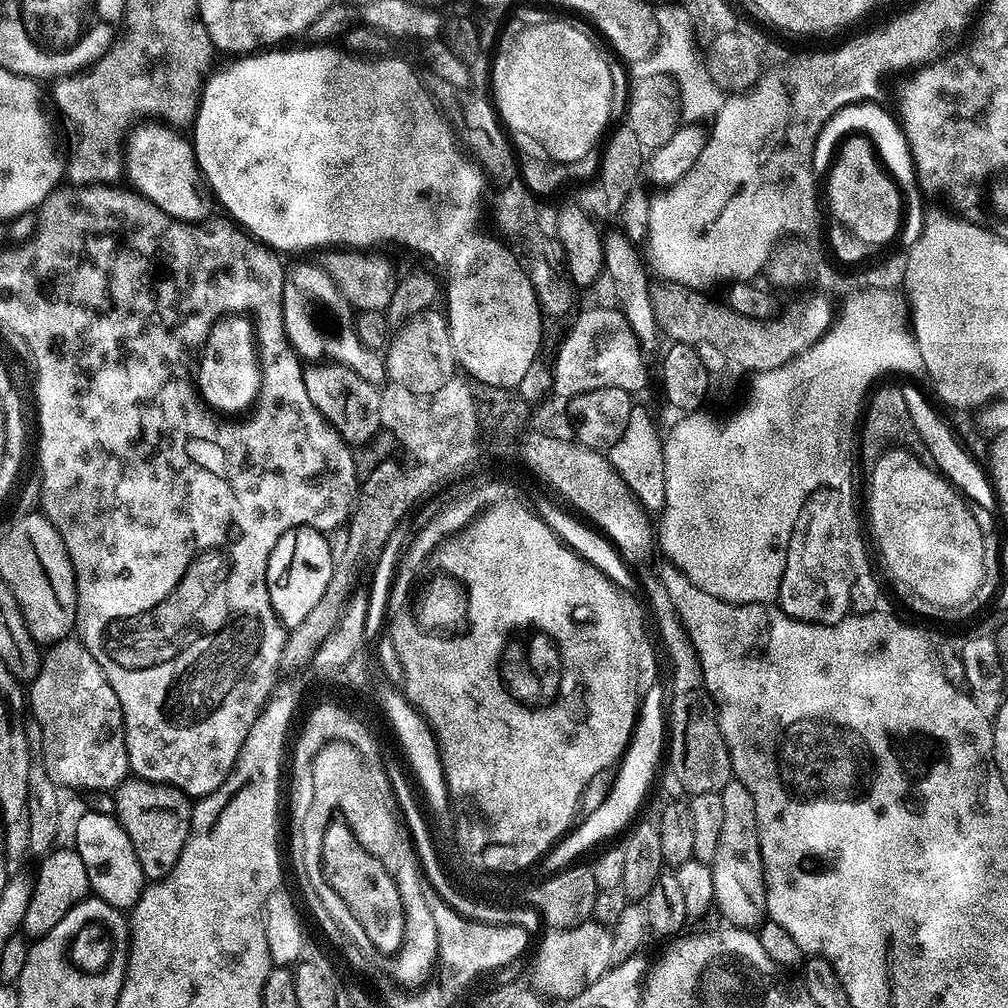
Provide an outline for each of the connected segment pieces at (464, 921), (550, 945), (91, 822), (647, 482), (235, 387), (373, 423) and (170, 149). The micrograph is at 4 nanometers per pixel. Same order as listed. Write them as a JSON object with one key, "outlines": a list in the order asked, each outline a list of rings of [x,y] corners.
{"outlines":[[[[427,878],[421,879],[420,885],[426,898],[426,906],[430,906],[430,918],[434,918],[436,936],[444,936],[444,952],[439,955],[439,959],[444,968],[449,965],[456,968],[456,984],[460,984],[460,980],[468,980],[468,976],[479,981],[483,972],[504,968],[507,964],[514,963],[527,950],[530,933],[524,927],[483,924],[481,921],[469,920],[450,907]]],[[[585,922],[573,928],[545,933],[536,952],[536,980],[545,993],[564,994],[570,998],[576,996],[586,985],[598,982],[598,978],[602,978],[614,963],[613,929],[603,923]]],[[[103,810],[86,811],[79,819],[75,849],[86,866],[91,895],[121,910],[136,905],[146,887],[144,871],[138,866],[138,854],[134,854],[134,846],[115,815]]],[[[640,402],[633,403],[630,410],[630,422],[626,424],[626,430],[622,433],[622,438],[614,442],[614,446],[607,449],[606,455],[618,470],[622,482],[630,488],[632,493],[638,498],[638,502],[649,513],[659,513],[666,502],[666,474],[664,473],[664,441],[662,432],[660,434],[657,417],[652,417],[652,412],[648,408],[643,408]]],[[[242,314],[221,317],[212,325],[203,344],[194,382],[204,404],[217,413],[236,414],[247,407],[249,409],[259,399],[261,386],[259,349],[253,321]]],[[[312,362],[304,369],[306,395],[310,402],[324,416],[324,421],[342,437],[350,446],[368,444],[376,435],[382,432],[381,422],[381,389],[375,384],[366,382],[354,370],[341,364],[331,362]]],[[[162,124],[141,125],[126,146],[126,176],[132,179],[131,187],[139,195],[170,214],[172,220],[203,225],[214,209],[214,197],[196,165],[191,139],[180,136],[179,131]]]]}

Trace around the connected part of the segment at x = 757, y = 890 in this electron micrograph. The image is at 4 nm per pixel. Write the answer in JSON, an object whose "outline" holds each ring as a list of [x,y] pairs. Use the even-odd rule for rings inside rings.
{"outline":[[[732,779],[720,791],[722,798],[722,838],[710,862],[714,874],[715,905],[726,910],[733,925],[755,929],[765,919],[764,859],[760,853],[760,827],[756,802],[741,780]]]}

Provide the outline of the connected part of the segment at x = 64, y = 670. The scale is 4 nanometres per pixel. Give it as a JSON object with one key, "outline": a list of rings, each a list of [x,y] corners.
{"outline":[[[79,639],[57,640],[43,653],[38,674],[27,689],[26,704],[31,719],[42,730],[38,752],[44,755],[44,769],[56,785],[108,794],[129,779],[118,694],[114,694],[114,686],[110,686],[94,654]]]}

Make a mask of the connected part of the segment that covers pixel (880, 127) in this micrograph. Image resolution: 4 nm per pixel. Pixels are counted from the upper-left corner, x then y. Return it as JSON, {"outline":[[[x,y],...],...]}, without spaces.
{"outline":[[[865,102],[862,104],[851,104],[844,107],[829,118],[823,127],[821,143],[828,144],[830,151],[839,149],[841,142],[849,136],[861,134],[872,141],[882,165],[888,169],[889,175],[896,181],[897,188],[900,189],[903,199],[906,201],[906,224],[912,227],[912,230],[920,229],[924,224],[924,213],[926,203],[920,197],[920,187],[922,187],[919,176],[916,173],[916,164],[913,162],[912,148],[908,145],[908,139],[905,138],[901,123],[892,115],[880,107],[876,102]]]}

